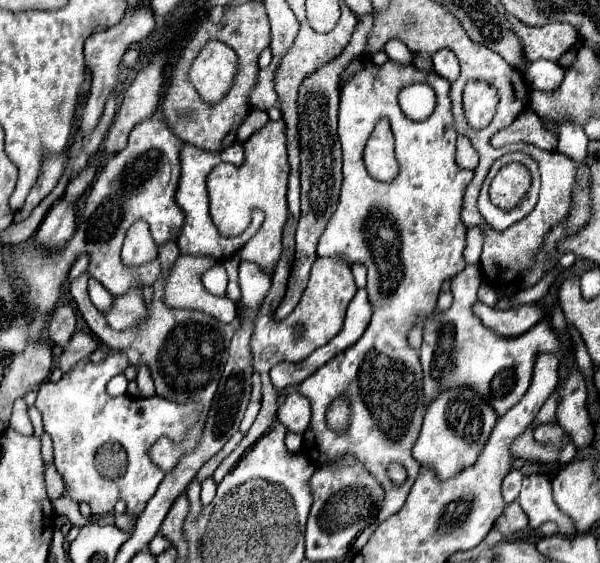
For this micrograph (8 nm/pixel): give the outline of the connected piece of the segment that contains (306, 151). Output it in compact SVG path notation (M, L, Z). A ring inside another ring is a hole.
M358 18L358 24L352 32L352 38L348 46L344 48L342 56L326 62L322 68L312 72L300 92L298 92L298 132L300 132L300 180L302 180L302 214L296 228L296 254L294 254L294 266L288 278L286 296L282 298L274 320L284 320L294 306L298 304L302 290L305 290L312 262L316 260L316 244L320 234L324 232L324 226L332 212L336 210L340 182L342 182L342 152L340 142L336 136L336 120L338 120L338 96L340 96L340 74L348 68L348 64L360 56L366 44L366 36L372 28L372 18Z

